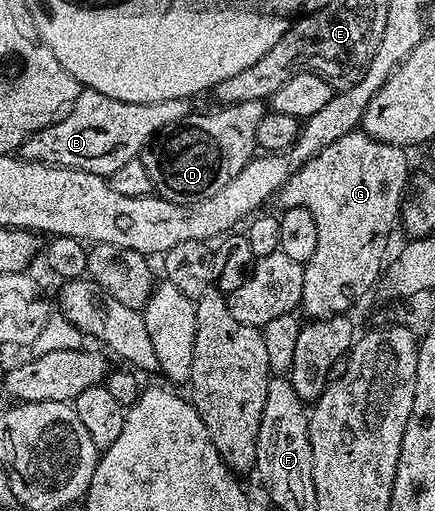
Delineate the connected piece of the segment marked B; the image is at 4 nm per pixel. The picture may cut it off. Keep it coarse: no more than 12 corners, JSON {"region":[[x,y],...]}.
{"region":[[82,89],[25,139],[27,162],[108,176],[187,98],[124,102]]}

